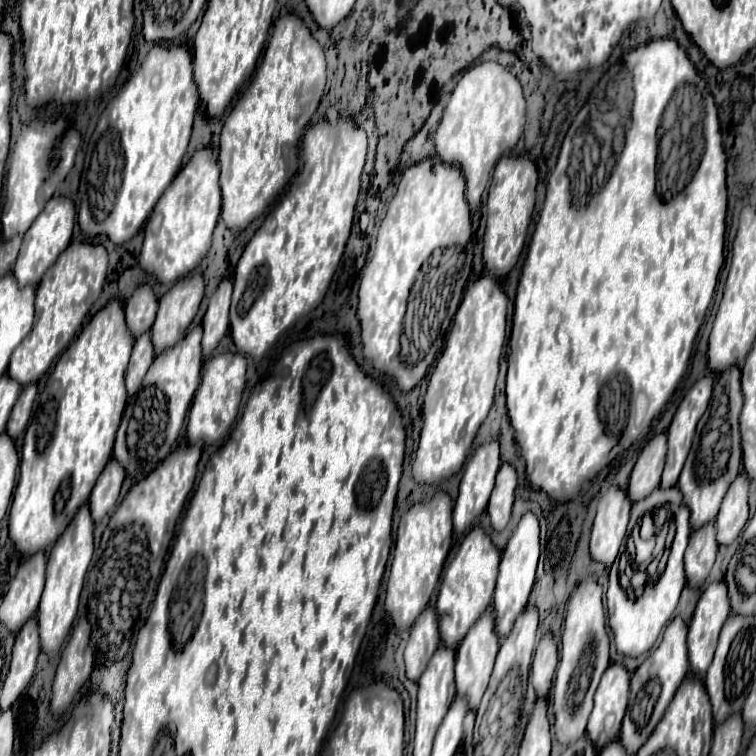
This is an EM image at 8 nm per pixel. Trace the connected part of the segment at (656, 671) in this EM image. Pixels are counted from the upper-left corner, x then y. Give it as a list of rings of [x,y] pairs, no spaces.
[[[674,617],[670,625],[664,631],[664,637],[660,645],[652,651],[652,655],[636,669],[630,683],[630,699],[628,699],[628,711],[622,721],[620,729],[620,743],[630,753],[636,755],[638,749],[648,741],[650,733],[658,725],[658,721],[664,717],[670,701],[674,699],[678,687],[688,675],[688,647],[686,647],[686,633],[688,627],[680,617]]]

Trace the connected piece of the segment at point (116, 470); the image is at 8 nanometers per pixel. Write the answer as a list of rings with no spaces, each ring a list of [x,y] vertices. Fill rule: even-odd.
[[[112,459],[106,465],[104,473],[100,475],[100,479],[90,495],[90,511],[92,511],[94,521],[104,519],[114,509],[114,505],[120,497],[124,477],[126,477],[126,471],[122,469],[122,465],[118,465],[118,461]]]

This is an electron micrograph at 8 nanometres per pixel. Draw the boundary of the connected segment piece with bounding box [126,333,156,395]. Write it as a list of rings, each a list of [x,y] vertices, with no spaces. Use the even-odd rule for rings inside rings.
[[[144,333],[142,337],[136,339],[134,343],[134,351],[130,357],[130,365],[126,371],[126,387],[128,387],[128,395],[134,395],[142,383],[142,377],[146,375],[146,371],[150,369],[152,361],[154,361],[154,347],[150,341],[150,333]]]

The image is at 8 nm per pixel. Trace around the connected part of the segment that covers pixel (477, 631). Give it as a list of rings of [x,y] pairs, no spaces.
[[[486,611],[478,621],[476,625],[468,631],[466,639],[462,641],[460,649],[458,649],[458,655],[456,655],[456,687],[458,687],[458,697],[464,697],[468,701],[468,709],[470,711],[478,711],[478,705],[480,705],[480,699],[488,687],[488,681],[490,681],[490,673],[494,669],[494,657],[498,653],[498,645],[500,645],[500,639],[494,631],[494,613],[492,611]]]

